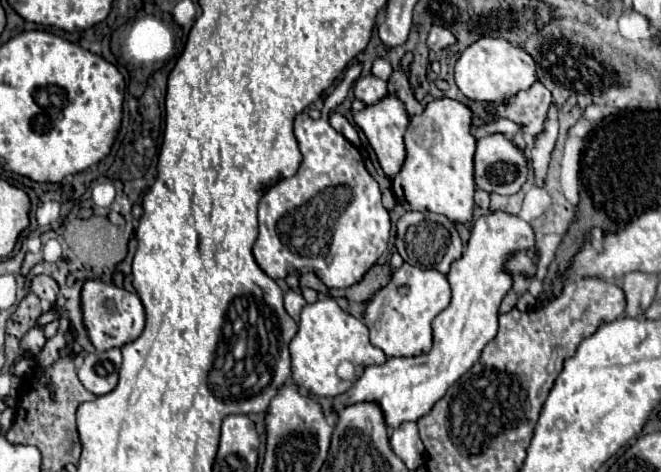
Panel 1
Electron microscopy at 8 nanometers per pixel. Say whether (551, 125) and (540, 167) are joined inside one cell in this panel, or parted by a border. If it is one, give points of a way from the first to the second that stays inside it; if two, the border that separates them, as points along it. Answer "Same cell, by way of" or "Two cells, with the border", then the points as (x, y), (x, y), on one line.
Same cell, by way of (546, 146)

